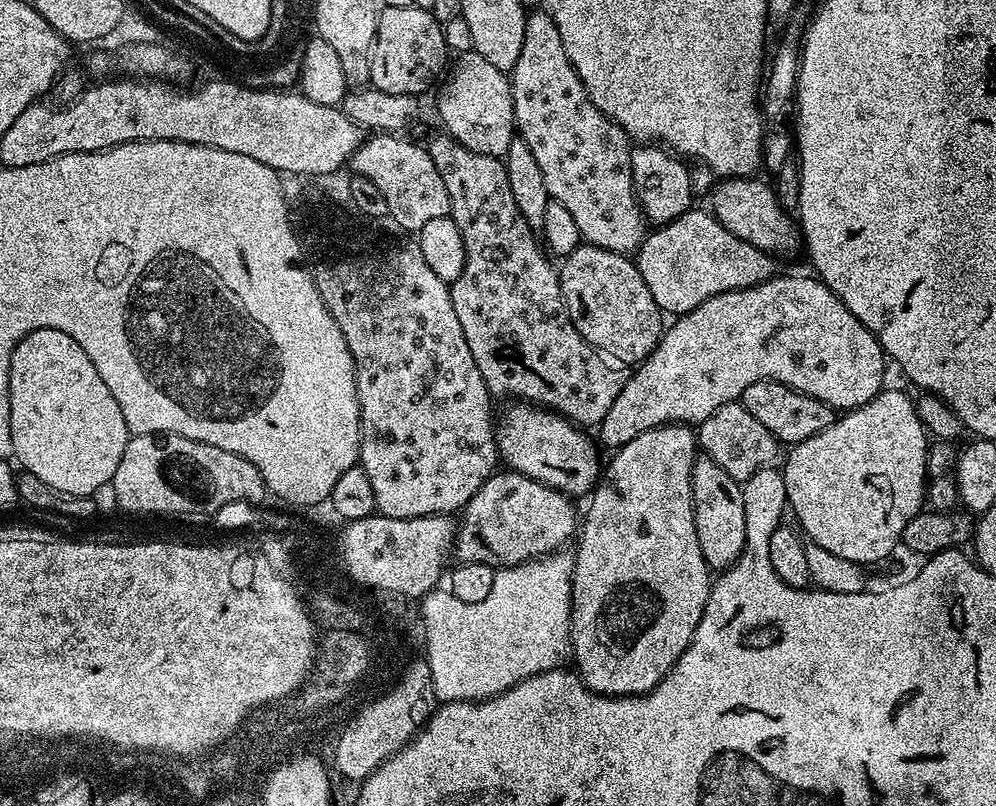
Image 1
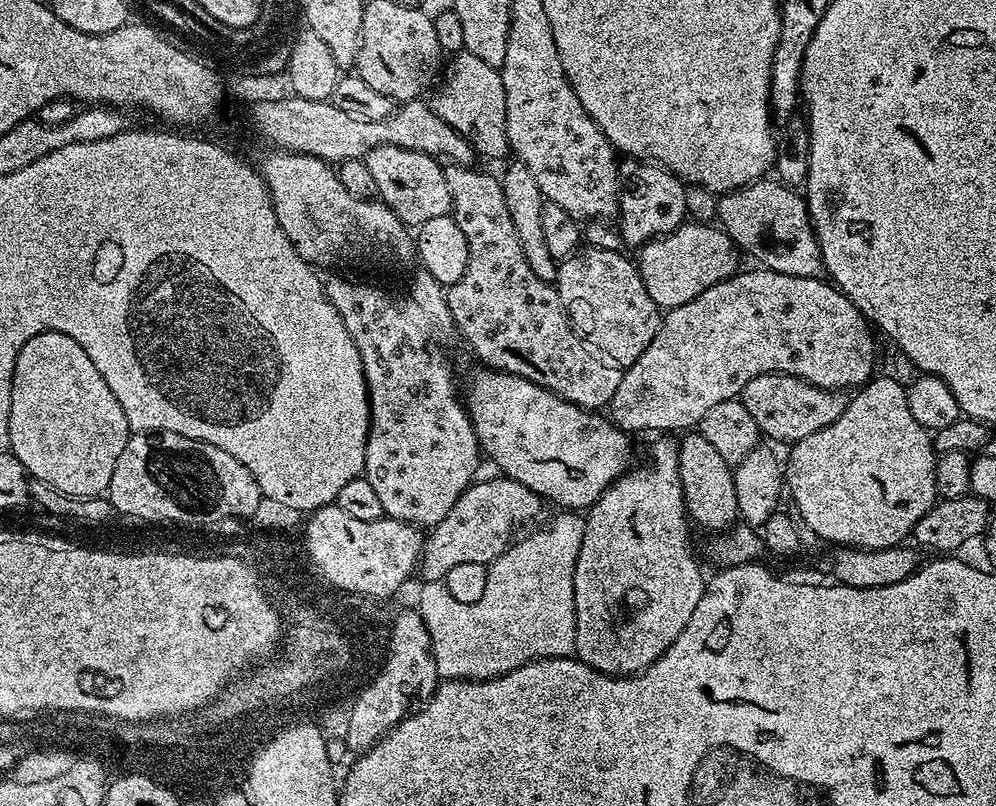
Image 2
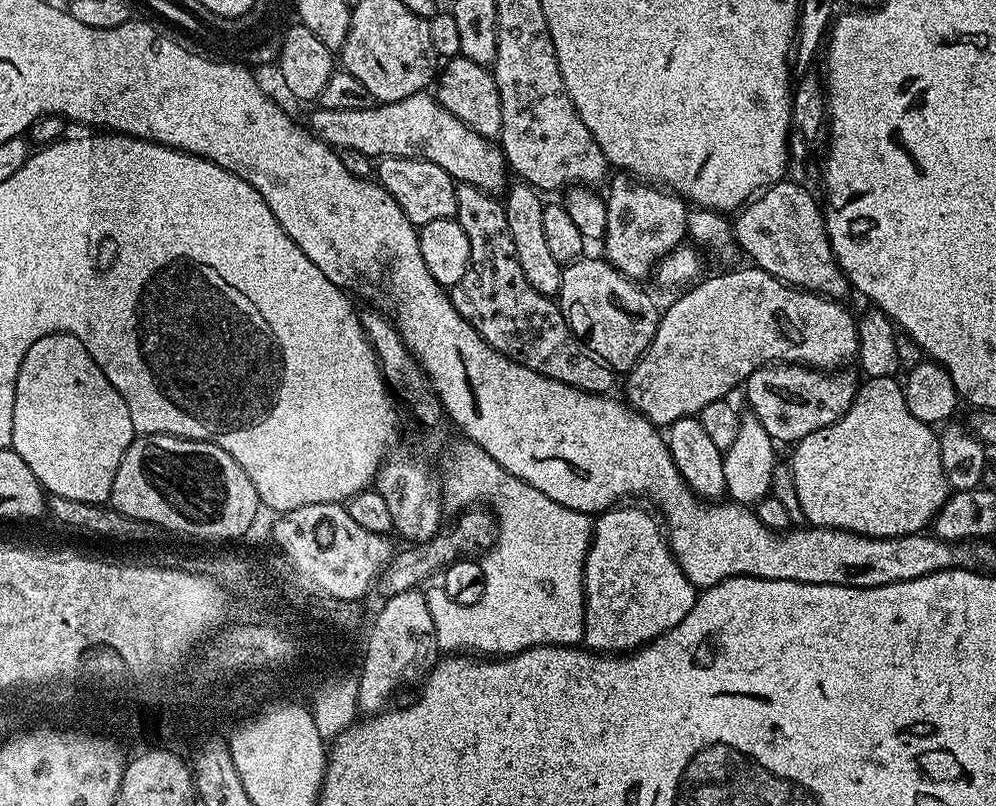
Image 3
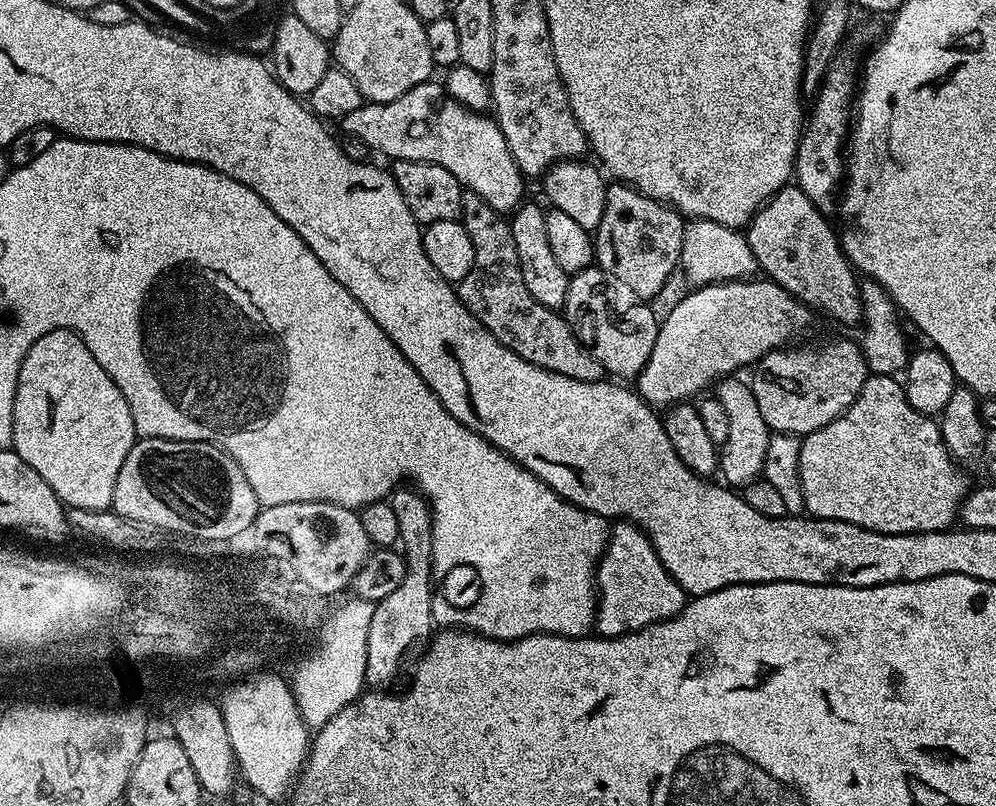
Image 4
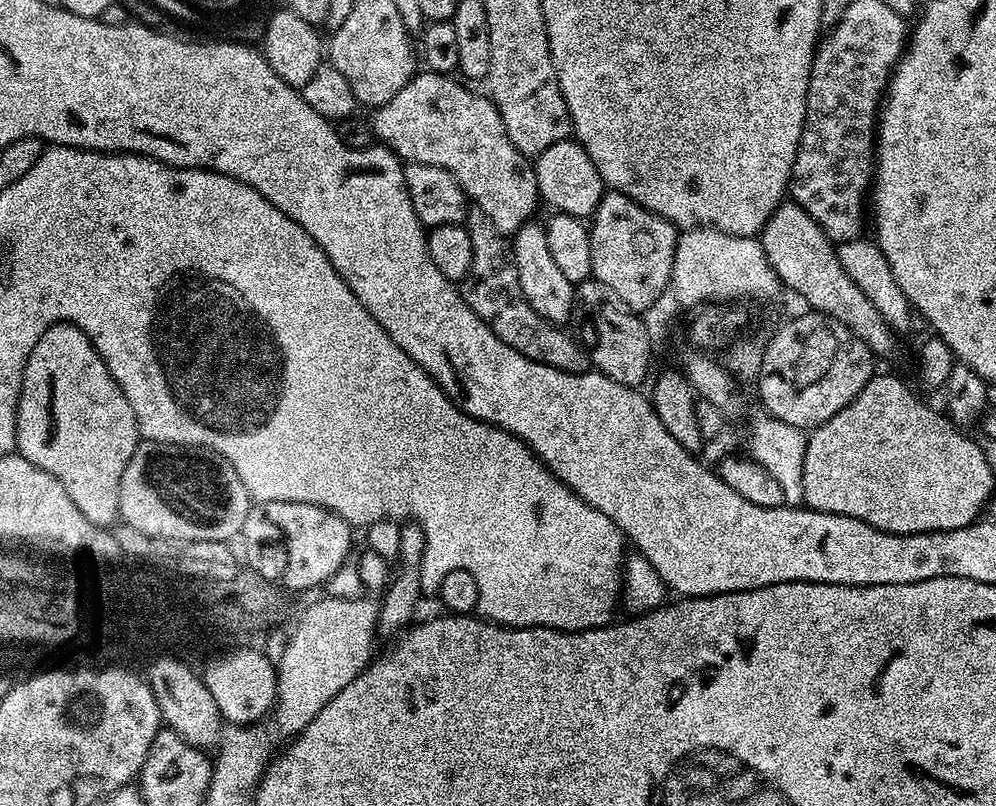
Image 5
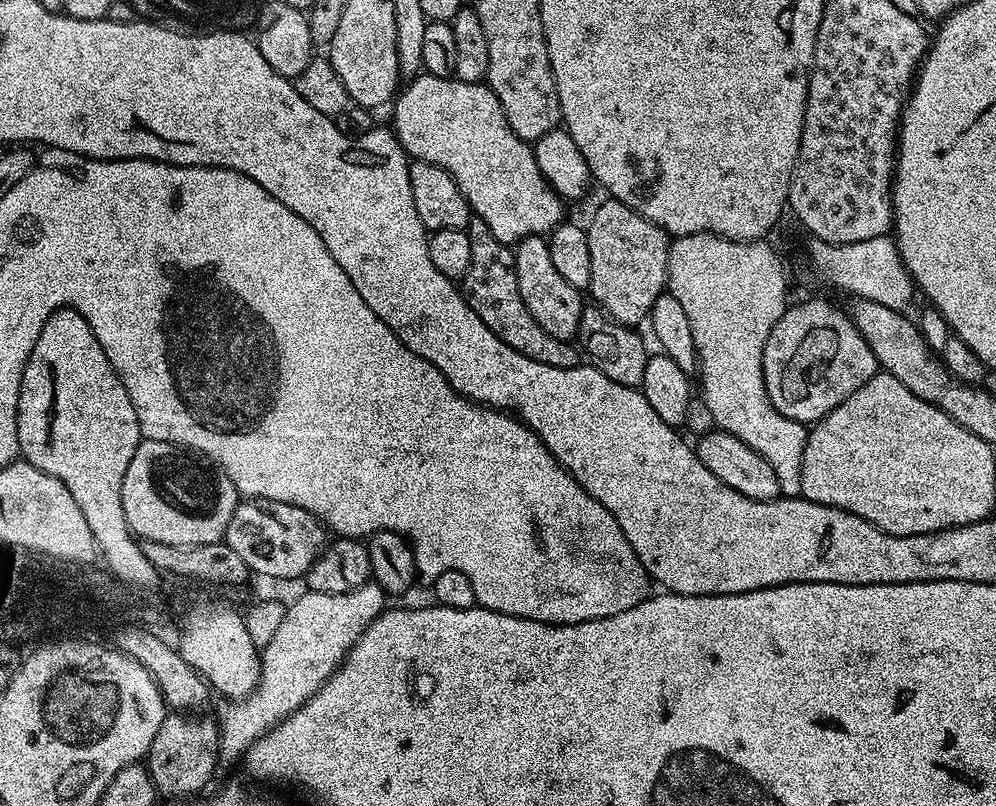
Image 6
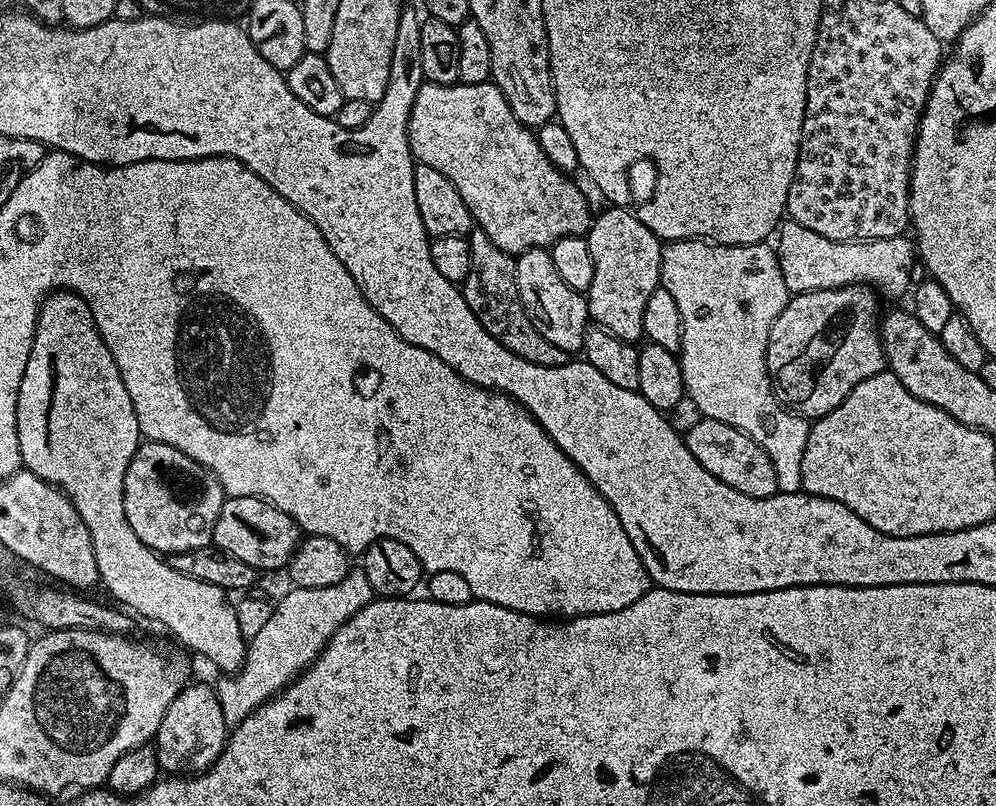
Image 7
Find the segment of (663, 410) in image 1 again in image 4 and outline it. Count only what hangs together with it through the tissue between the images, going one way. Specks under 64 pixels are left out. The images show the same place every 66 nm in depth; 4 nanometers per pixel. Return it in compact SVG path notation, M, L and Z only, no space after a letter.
M745 278L726 280L722 284L702 284L693 287L672 309L668 317L659 321L658 338L646 366L634 381L635 391L640 397L657 410L667 409L674 404L682 404L699 397L717 382L739 373L739 368L747 369L755 365L767 352L793 343L795 336L800 336L812 324L813 309L794 299L782 286L767 278Z

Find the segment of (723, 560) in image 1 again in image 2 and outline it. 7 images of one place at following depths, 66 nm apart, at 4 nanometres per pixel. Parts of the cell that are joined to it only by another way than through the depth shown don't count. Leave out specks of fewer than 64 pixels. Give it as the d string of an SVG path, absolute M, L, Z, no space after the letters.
M692 430L679 437L678 443L678 472L682 482L684 506L693 525L701 524L711 534L719 534L731 529L737 523L740 511L738 510L738 494L734 491L732 481L733 469L714 450L714 445L706 442L699 431Z

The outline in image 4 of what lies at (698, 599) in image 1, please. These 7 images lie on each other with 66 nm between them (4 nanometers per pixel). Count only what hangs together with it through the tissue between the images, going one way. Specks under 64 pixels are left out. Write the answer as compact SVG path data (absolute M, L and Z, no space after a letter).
M631 522L611 525L608 545L599 564L595 565L596 606L595 631L601 636L624 636L663 620L674 618L685 606L686 593L662 566L648 533Z

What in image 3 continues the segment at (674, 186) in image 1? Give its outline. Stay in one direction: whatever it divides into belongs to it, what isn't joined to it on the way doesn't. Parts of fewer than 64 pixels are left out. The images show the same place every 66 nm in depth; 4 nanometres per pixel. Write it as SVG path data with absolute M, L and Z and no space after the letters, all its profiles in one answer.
M616 174L611 177L612 185L606 193L606 230L602 239L603 255L609 264L615 266L622 274L631 280L643 281L643 276L651 277L655 273L658 263L664 256L685 243L688 236L689 205L671 190L665 190L651 182L633 178L628 174Z

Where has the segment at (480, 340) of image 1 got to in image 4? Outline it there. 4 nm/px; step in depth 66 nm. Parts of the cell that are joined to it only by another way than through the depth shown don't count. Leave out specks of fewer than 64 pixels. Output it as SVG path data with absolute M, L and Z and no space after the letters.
M465 191L459 221L466 234L470 234L470 242L474 242L474 266L458 285L460 300L466 310L470 310L470 314L474 314L474 318L478 318L478 322L482 322L482 326L502 342L502 346L514 350L518 358L526 358L526 362L542 366L542 370L582 382L605 379L604 367L572 333L563 315L542 306L531 297L530 290L526 290L526 282L522 282L522 270L518 266L518 250L514 250L509 217L482 202L478 194Z

